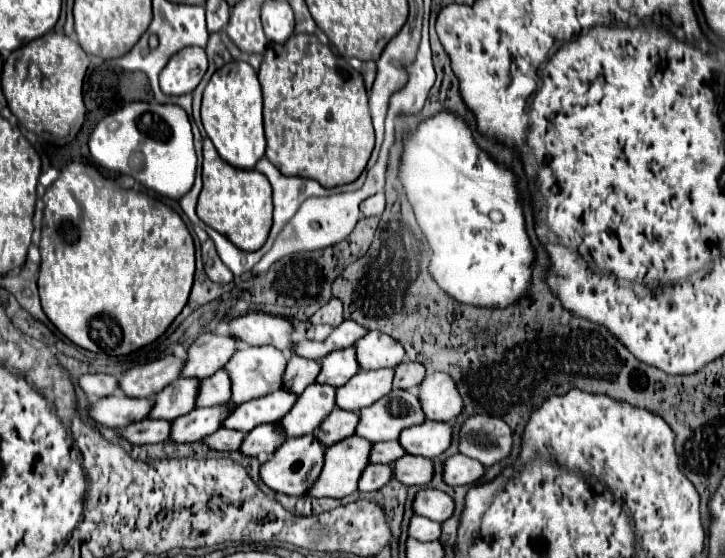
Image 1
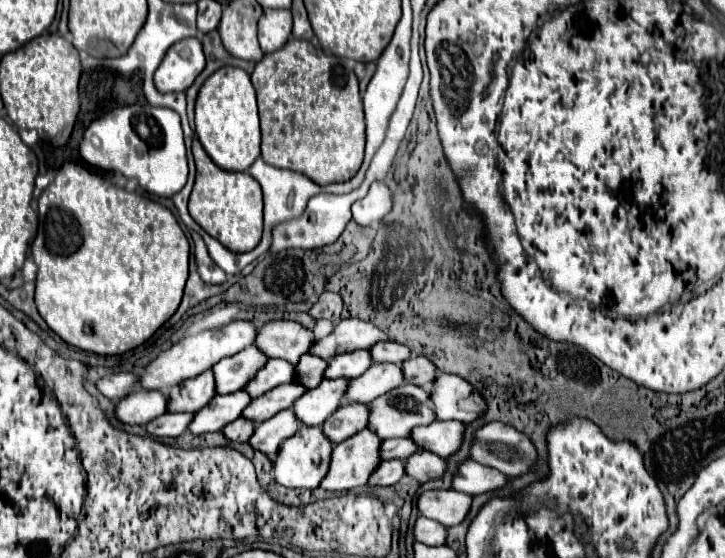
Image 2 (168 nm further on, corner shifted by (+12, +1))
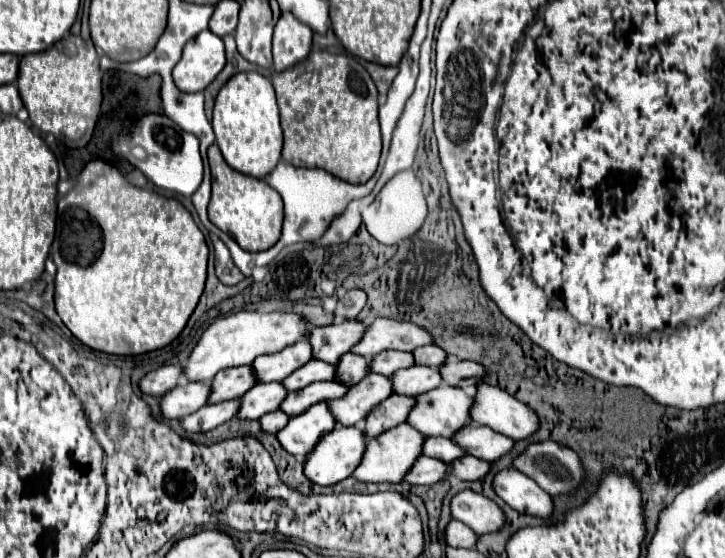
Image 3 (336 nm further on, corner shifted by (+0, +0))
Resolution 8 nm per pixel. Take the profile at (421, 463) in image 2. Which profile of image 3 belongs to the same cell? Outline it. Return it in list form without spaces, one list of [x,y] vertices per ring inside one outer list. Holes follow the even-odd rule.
[[[464,455],[464,459],[456,459],[456,463],[448,463],[452,467],[452,475],[450,477],[458,477],[458,479],[468,479],[468,481],[474,481],[474,479],[480,479],[488,473],[490,469],[490,463],[488,461],[482,461],[482,459],[476,459],[476,457],[470,457],[470,455]]]

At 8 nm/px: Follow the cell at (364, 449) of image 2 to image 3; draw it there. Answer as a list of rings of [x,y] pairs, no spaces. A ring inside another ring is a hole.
[[[402,423],[400,427],[394,427],[392,431],[384,431],[384,435],[378,435],[378,437],[368,441],[368,447],[366,447],[366,451],[362,455],[360,467],[356,467],[352,477],[356,481],[362,481],[362,483],[382,483],[382,481],[400,483],[404,473],[420,457],[424,439],[426,437],[422,433],[418,433],[416,429],[412,429],[408,423]]]

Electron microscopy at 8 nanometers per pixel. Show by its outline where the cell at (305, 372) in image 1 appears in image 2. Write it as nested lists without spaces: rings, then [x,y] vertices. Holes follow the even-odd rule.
[[[304,354],[304,358],[300,358],[296,366],[296,380],[306,388],[316,388],[324,380],[326,368],[328,368],[326,360],[312,354]]]

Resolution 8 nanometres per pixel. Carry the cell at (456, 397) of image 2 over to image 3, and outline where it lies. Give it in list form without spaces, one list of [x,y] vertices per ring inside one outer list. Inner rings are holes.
[[[484,381],[476,385],[474,403],[470,407],[470,419],[510,439],[524,439],[538,427],[538,417],[530,407],[508,395],[504,389],[488,385]]]

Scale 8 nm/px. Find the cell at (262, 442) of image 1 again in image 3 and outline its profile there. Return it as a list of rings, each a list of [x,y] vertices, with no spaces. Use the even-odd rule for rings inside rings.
[[[316,403],[312,405],[308,411],[290,417],[288,425],[276,433],[278,443],[282,443],[282,447],[290,453],[290,455],[298,455],[298,457],[306,457],[312,447],[316,445],[316,441],[320,439],[320,435],[324,431],[332,431],[336,425],[332,413],[328,411],[326,403]]]

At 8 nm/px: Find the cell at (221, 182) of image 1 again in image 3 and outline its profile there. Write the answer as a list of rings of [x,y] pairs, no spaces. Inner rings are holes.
[[[218,145],[208,147],[208,161],[212,171],[212,197],[208,205],[210,221],[224,233],[232,235],[232,239],[248,251],[266,251],[270,249],[282,229],[282,199],[278,191],[274,191],[264,179],[246,177],[224,161]]]

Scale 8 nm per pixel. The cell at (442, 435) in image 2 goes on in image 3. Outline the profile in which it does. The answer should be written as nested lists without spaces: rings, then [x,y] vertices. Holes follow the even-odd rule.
[[[466,423],[464,427],[460,427],[460,431],[456,431],[452,441],[458,441],[464,447],[464,453],[484,461],[496,461],[500,455],[508,453],[514,445],[514,441],[508,439],[506,435],[500,435],[476,423]]]

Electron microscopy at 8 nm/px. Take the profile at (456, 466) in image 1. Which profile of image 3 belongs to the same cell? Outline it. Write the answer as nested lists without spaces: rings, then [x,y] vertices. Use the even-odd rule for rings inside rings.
[[[516,469],[498,471],[494,475],[492,489],[498,497],[502,497],[512,509],[520,513],[530,513],[538,517],[548,517],[552,513],[550,495]]]

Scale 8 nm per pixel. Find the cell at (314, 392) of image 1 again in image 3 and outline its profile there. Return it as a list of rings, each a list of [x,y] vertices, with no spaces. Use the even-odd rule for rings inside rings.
[[[370,373],[360,383],[352,385],[344,399],[332,399],[326,403],[328,409],[332,409],[332,415],[338,425],[356,425],[370,413],[372,407],[376,407],[388,395],[392,395],[390,379],[384,375]]]

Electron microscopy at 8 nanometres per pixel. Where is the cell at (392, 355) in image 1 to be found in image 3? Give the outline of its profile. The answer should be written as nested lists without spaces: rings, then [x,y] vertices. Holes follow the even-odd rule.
[[[436,345],[418,347],[416,351],[412,351],[412,355],[414,355],[414,363],[428,365],[428,367],[440,367],[446,361],[446,353]]]

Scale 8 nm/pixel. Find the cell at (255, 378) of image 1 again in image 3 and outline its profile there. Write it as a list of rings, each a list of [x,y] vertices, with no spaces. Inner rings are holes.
[[[310,359],[304,367],[296,369],[296,373],[288,375],[288,379],[284,379],[282,383],[284,383],[284,389],[298,391],[300,387],[306,387],[310,383],[334,379],[334,371],[336,371],[336,367],[332,367],[324,361],[318,361],[318,359]]]

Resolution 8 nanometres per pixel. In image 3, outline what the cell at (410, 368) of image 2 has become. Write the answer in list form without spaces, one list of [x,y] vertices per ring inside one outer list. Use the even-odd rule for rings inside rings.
[[[446,361],[444,367],[438,369],[444,383],[460,389],[474,389],[478,379],[482,379],[484,369],[474,361]]]

